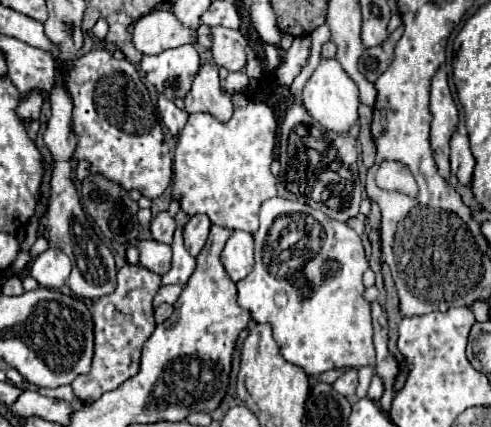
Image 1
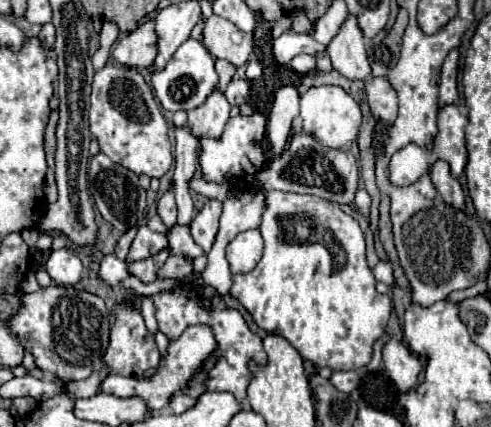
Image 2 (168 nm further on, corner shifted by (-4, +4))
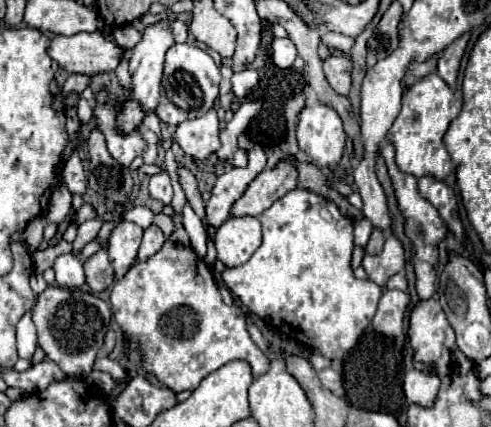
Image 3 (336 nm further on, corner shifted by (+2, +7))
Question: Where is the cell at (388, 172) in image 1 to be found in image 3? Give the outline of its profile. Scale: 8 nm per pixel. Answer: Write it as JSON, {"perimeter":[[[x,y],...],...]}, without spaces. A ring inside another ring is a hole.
{"perimeter":[[[429,73],[413,83],[403,95],[403,109],[387,131],[387,141],[395,147],[395,163],[399,171],[425,177],[431,175],[443,181],[453,171],[453,161],[443,147],[443,135],[449,123],[461,113],[461,101],[453,95],[451,87],[437,75]]]}

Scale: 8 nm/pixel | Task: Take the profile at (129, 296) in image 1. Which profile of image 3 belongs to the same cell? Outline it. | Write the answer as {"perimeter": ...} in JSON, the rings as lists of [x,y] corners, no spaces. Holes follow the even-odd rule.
{"perimeter":[[[155,225],[147,227],[143,233],[143,243],[139,247],[137,261],[145,261],[145,257],[151,257],[153,253],[157,253],[157,249],[161,249],[163,241],[165,241],[165,235],[159,227],[155,227]]]}

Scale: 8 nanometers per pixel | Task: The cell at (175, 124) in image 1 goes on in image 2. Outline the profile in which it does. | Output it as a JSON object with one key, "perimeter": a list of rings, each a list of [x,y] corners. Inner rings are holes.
{"perimeter":[[[175,126],[175,186],[173,194],[179,208],[177,222],[189,226],[195,214],[193,200],[189,194],[189,180],[197,168],[197,138],[189,126]]]}

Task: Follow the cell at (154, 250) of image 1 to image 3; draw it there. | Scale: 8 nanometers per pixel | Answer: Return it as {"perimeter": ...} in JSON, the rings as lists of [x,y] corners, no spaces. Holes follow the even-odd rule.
{"perimeter":[[[119,221],[119,225],[115,225],[107,243],[107,251],[117,279],[121,279],[133,267],[137,259],[137,249],[141,245],[141,235],[143,229],[135,223]]]}

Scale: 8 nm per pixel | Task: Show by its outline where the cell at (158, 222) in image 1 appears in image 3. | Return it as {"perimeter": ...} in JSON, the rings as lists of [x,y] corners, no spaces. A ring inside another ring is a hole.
{"perimeter":[[[163,169],[161,173],[157,175],[151,175],[151,181],[149,181],[149,193],[153,199],[169,205],[171,199],[173,199],[173,187],[171,187],[171,179],[169,179],[169,173]]]}

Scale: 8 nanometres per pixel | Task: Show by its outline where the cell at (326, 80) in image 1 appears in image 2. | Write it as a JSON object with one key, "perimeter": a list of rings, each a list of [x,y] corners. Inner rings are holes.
{"perimeter":[[[311,86],[301,96],[301,122],[303,130],[315,134],[319,142],[327,144],[327,148],[347,148],[359,134],[361,106],[341,86]]]}

